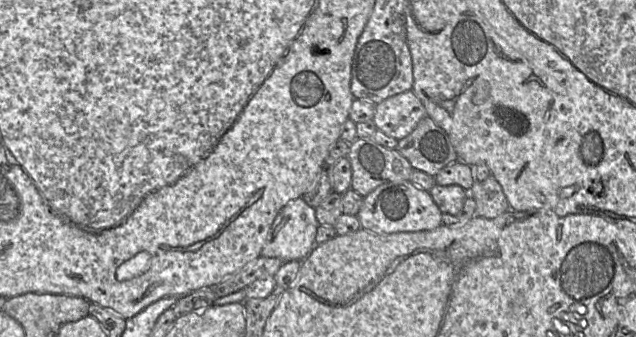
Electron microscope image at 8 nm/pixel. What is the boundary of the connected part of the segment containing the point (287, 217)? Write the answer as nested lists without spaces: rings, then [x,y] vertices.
[[[301,197],[289,201],[276,216],[261,256],[303,261],[317,245],[318,226],[315,208]]]

